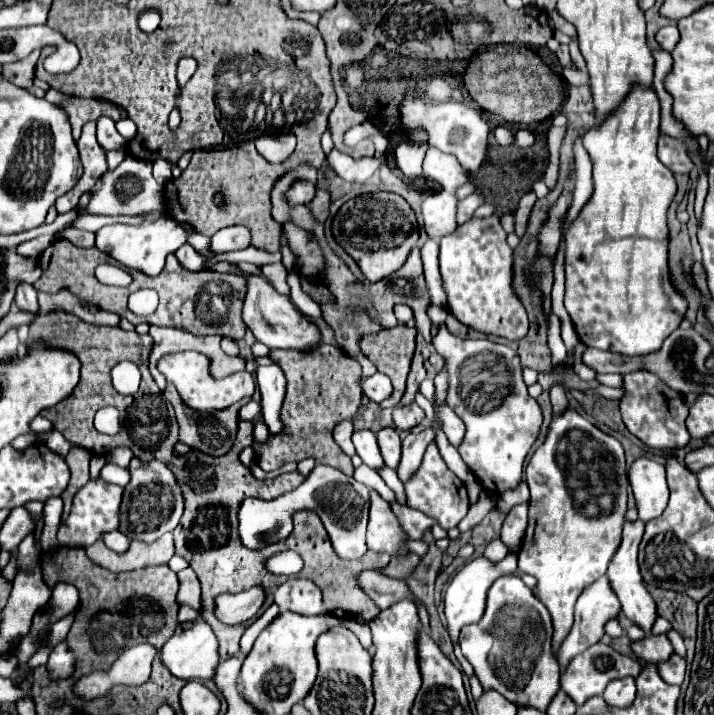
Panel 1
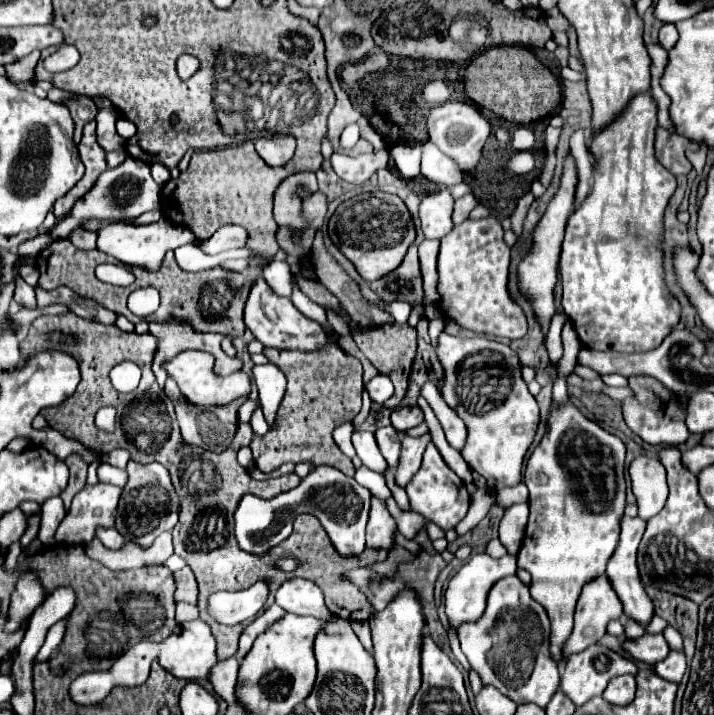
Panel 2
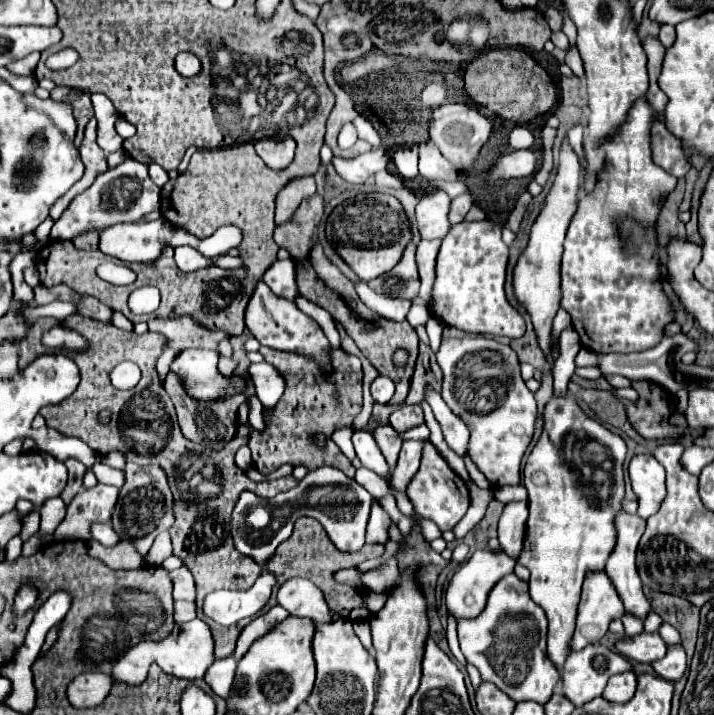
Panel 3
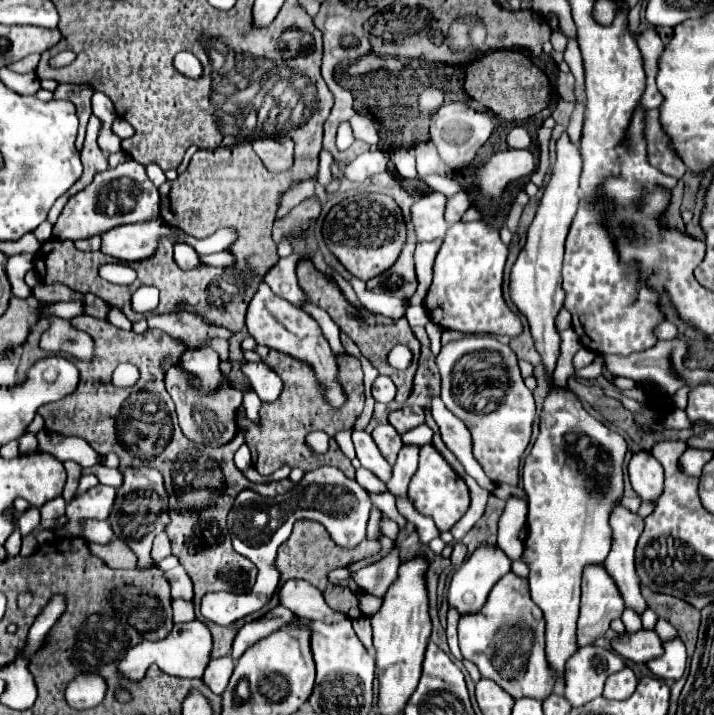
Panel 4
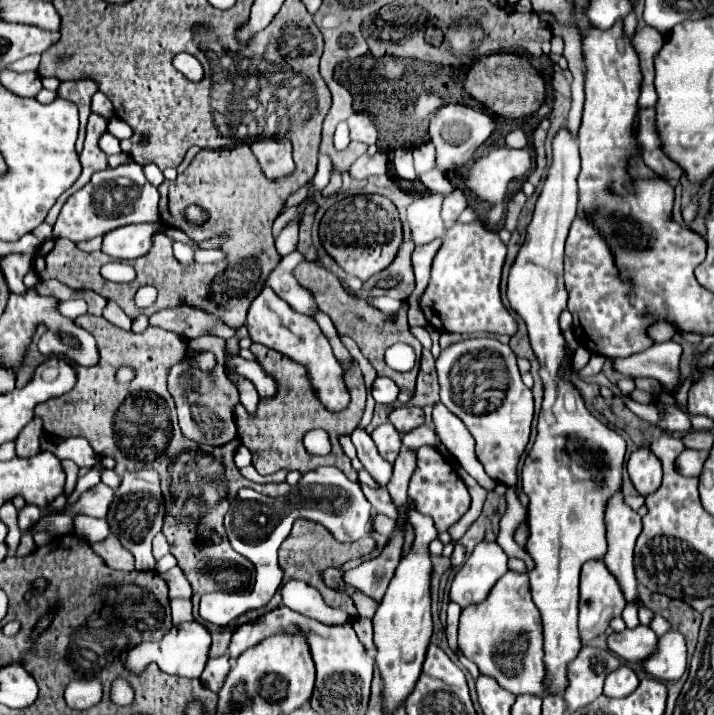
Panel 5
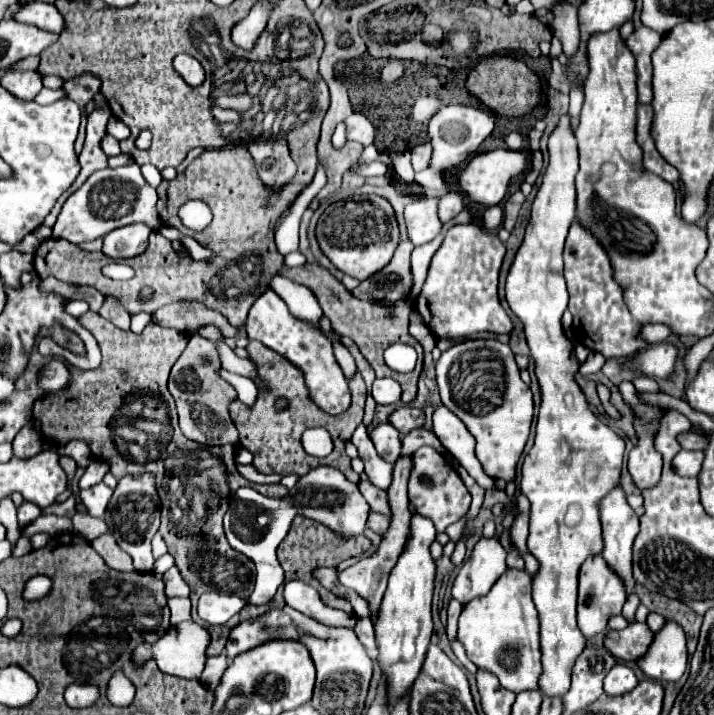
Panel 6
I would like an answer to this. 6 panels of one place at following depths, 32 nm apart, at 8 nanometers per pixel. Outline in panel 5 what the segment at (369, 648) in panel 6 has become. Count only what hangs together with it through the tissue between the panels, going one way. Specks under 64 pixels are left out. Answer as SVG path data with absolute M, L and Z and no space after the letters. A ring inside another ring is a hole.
M359 617L354 620L352 626L360 642L364 644L366 652L374 658L376 648L374 648L374 642L372 642L372 620L369 618Z

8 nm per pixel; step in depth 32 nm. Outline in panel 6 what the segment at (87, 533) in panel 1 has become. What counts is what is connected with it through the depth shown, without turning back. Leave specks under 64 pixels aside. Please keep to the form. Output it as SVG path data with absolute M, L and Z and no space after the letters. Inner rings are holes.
M100 482L100 484L96 484L96 486L88 488L88 490L82 490L80 492L80 500L86 506L86 510L88 510L90 516L102 518L104 512L106 512L108 500L112 498L112 492L114 492L112 488L108 488L106 484Z

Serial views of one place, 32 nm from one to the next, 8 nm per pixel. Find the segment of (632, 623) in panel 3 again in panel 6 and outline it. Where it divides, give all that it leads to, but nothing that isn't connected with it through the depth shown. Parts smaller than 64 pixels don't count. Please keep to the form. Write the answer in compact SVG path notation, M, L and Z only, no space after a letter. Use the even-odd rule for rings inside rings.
M632 594L632 596L630 596L628 600L626 600L626 604L624 604L624 610L622 610L622 614L624 614L624 618L628 620L628 624L636 622L634 614L636 614L636 608L638 608L638 604L640 604L640 600L636 598L636 594Z

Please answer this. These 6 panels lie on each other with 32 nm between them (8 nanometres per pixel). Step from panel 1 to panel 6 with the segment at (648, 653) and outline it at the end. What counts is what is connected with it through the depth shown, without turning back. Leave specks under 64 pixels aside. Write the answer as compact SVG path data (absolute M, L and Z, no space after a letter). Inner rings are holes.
M630 624L624 630L612 630L604 644L606 648L624 662L636 662L638 656L644 656L644 652L648 652L648 644L652 644L652 636L654 632L646 626L646 624Z

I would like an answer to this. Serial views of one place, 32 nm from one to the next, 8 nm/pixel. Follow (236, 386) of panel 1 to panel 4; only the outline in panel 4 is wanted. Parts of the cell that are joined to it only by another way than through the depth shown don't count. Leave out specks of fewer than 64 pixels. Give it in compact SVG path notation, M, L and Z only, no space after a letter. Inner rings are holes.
M212 348L184 350L174 366L200 380L200 394L212 394L222 384L222 374L218 372L218 354Z

